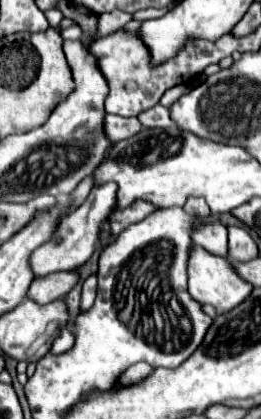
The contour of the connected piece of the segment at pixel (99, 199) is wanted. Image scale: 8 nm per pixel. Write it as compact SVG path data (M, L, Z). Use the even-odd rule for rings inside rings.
M105 183L99 187L93 187L85 203L75 209L65 221L61 221L61 245L41 245L33 257L29 257L33 265L33 277L45 277L49 273L57 271L69 271L75 269L77 265L83 265L95 251L99 243L99 227L105 217L109 217L113 205L115 205L115 195L117 195L117 185L115 183Z

